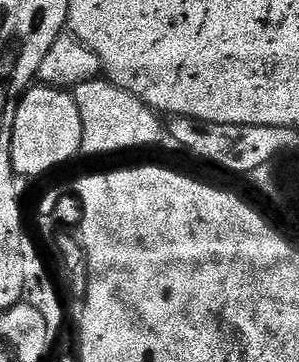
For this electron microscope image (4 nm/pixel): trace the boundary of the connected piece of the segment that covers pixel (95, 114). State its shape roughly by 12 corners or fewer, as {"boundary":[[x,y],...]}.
{"boundary":[[108,79],[72,87],[82,155],[174,145],[157,111]]}

